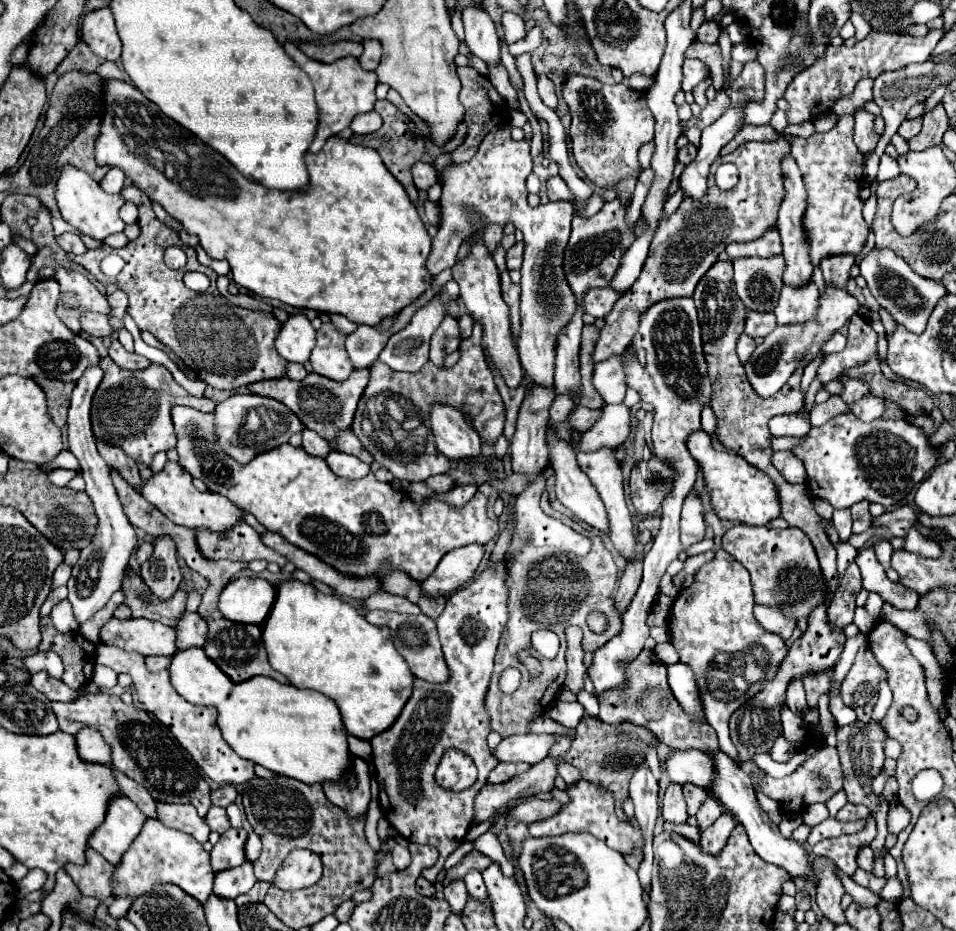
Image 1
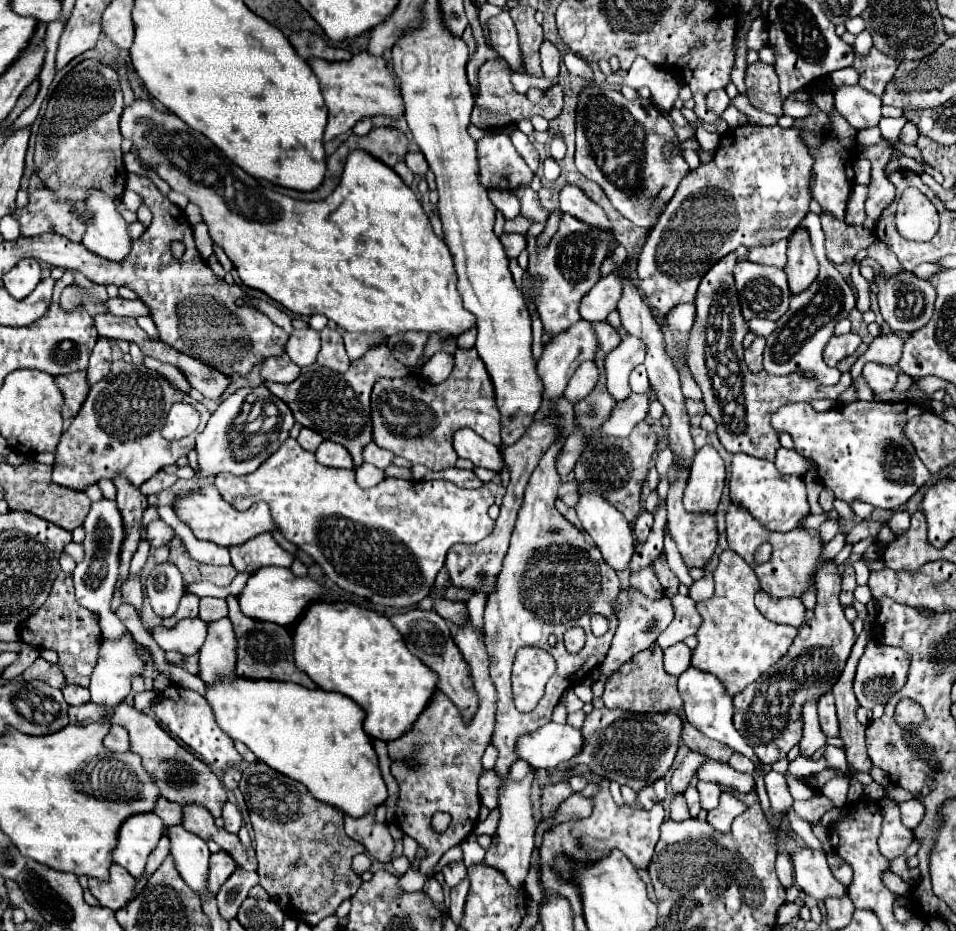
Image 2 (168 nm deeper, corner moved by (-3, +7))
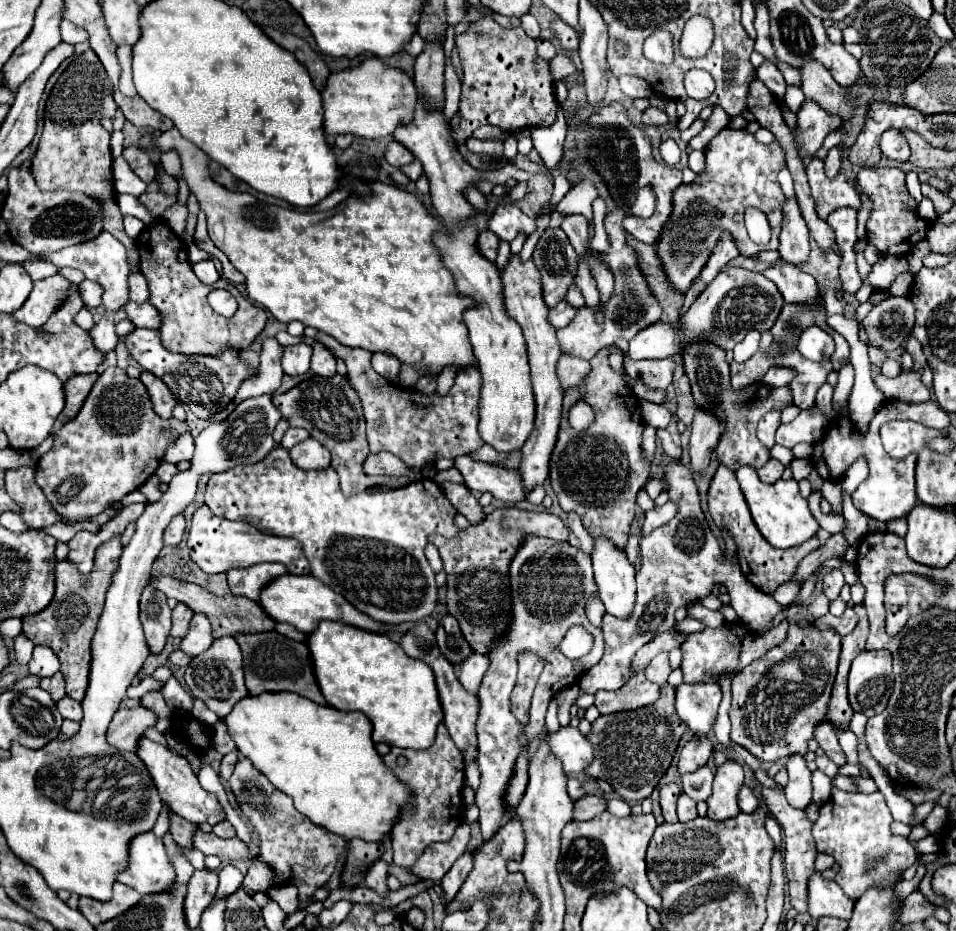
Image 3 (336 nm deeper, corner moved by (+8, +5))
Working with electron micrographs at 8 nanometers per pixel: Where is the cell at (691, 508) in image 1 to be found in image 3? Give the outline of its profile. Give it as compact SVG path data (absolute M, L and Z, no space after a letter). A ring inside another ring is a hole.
M696 410L694 422L692 422L692 436L688 444L688 456L690 456L690 468L696 474L702 474L710 464L710 454L716 448L720 434L722 434L722 420L704 412Z

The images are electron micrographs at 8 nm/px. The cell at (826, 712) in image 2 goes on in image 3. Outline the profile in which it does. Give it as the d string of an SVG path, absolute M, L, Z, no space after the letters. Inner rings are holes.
M824 720L824 724L820 724L820 728L816 728L814 738L818 740L820 748L826 752L826 756L828 756L832 762L836 762L838 766L846 764L846 758L844 758L844 752L842 752L842 748L840 748L840 744L838 744L836 732L834 732L834 728L832 728L832 724L830 724L828 720Z

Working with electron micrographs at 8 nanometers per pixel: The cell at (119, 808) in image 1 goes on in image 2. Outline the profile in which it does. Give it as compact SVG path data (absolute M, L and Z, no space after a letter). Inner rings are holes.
M137 814L123 822L119 830L119 846L115 850L115 862L123 866L133 878L145 876L145 864L149 854L157 848L165 826L157 814Z

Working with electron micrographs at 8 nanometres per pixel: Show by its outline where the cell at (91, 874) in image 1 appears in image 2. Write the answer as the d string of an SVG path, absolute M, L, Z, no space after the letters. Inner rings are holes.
M113 864L111 880L99 882L95 878L89 878L89 890L101 906L111 908L115 912L133 900L135 878L131 878L131 874L127 874L127 870L123 870L119 864Z

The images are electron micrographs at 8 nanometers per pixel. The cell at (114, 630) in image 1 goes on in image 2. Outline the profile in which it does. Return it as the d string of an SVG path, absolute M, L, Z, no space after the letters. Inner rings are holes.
M187 618L171 630L161 626L161 628L155 628L151 634L165 652L175 650L175 652L181 652L183 656L193 656L201 650L207 638L207 626L209 622L201 618Z

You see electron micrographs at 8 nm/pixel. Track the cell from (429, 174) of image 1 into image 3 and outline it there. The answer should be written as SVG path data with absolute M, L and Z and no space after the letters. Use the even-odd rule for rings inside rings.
M396 140L388 144L384 158L386 158L386 162L388 162L390 166L394 166L394 168L402 168L402 166L406 166L406 164L410 164L410 162L414 160L412 152L408 152L408 148L404 148L404 146L402 146L400 142L396 142Z

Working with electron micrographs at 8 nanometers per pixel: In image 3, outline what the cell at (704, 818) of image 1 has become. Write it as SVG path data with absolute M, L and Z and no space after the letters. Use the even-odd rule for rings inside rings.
M702 766L696 772L682 776L682 790L694 802L702 802L712 794L712 780L714 780L714 770L710 766Z

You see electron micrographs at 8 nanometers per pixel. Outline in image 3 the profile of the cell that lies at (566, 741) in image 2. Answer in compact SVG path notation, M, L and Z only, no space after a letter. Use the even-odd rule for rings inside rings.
M566 726L546 736L552 756L562 762L566 774L582 772L592 762L592 744L580 734L578 728Z

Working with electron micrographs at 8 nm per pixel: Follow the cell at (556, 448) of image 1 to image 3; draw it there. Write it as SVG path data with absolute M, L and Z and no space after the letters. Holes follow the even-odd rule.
M606 536L592 538L592 566L606 612L618 618L630 616L636 600L636 570L624 550L616 548Z

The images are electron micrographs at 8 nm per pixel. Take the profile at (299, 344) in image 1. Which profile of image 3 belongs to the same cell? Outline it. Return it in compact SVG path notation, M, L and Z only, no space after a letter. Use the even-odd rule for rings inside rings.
M300 342L294 346L286 346L282 354L282 368L286 374L304 374L310 368L312 346Z

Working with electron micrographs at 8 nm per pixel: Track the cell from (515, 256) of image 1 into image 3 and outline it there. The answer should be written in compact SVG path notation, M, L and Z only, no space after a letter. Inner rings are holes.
M490 230L480 232L480 236L478 236L478 250L480 250L480 254L484 254L490 262L494 262L496 256L498 256L498 244L500 244L500 238L498 238L494 232L490 232Z

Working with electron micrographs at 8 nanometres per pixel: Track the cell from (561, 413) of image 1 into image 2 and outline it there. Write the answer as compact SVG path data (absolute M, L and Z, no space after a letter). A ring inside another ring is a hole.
M583 362L575 374L569 378L567 388L565 388L565 398L569 402L579 402L581 398L585 398L597 384L599 380L599 370L595 366L595 362Z

